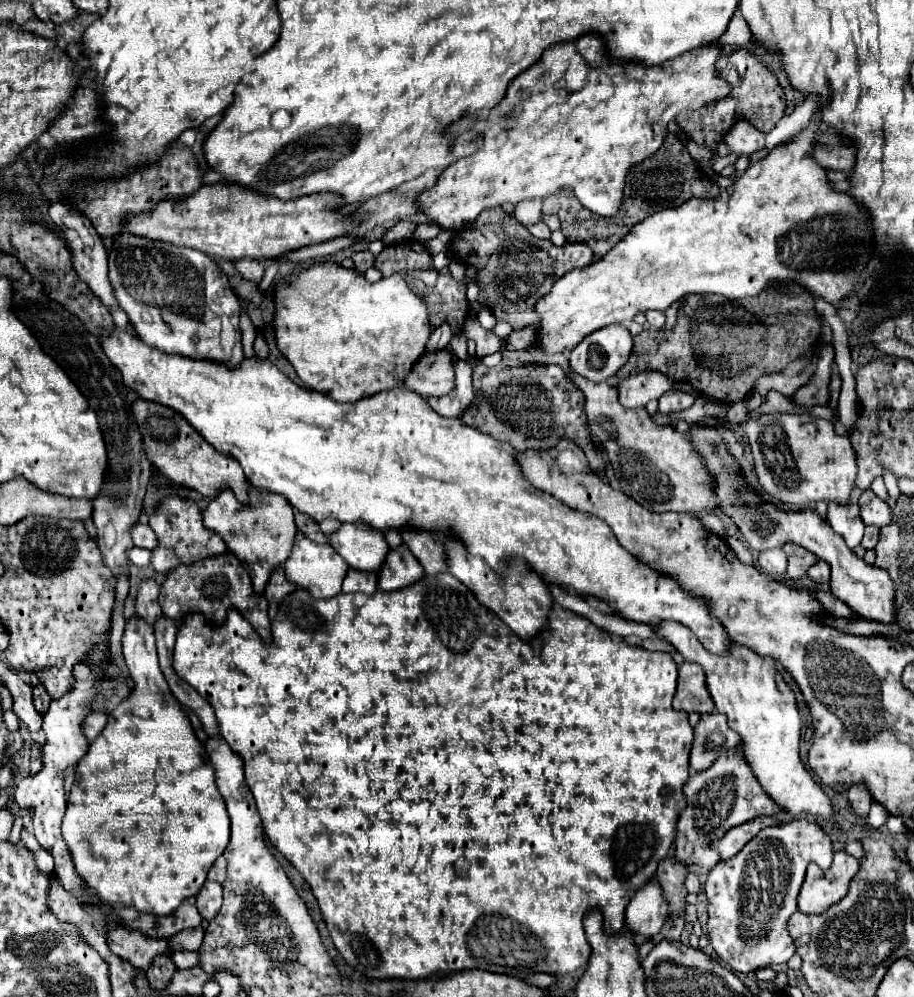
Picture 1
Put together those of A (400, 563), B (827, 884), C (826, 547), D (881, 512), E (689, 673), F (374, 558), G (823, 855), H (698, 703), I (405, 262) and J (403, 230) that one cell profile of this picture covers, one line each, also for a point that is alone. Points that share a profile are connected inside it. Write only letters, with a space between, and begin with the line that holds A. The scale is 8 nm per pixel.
A
B
C
D
E H
F
G
I
J

